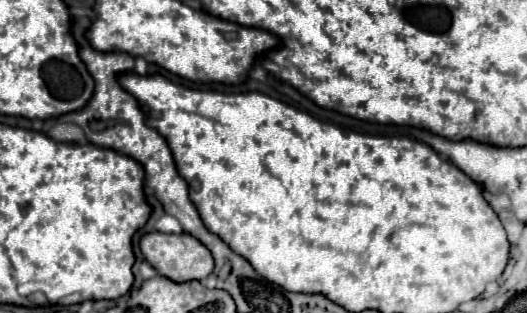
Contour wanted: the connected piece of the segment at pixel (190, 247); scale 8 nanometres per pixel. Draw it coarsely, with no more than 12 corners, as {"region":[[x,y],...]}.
{"region":[[159,231],[141,239],[145,259],[175,283],[215,269],[193,235]]}

